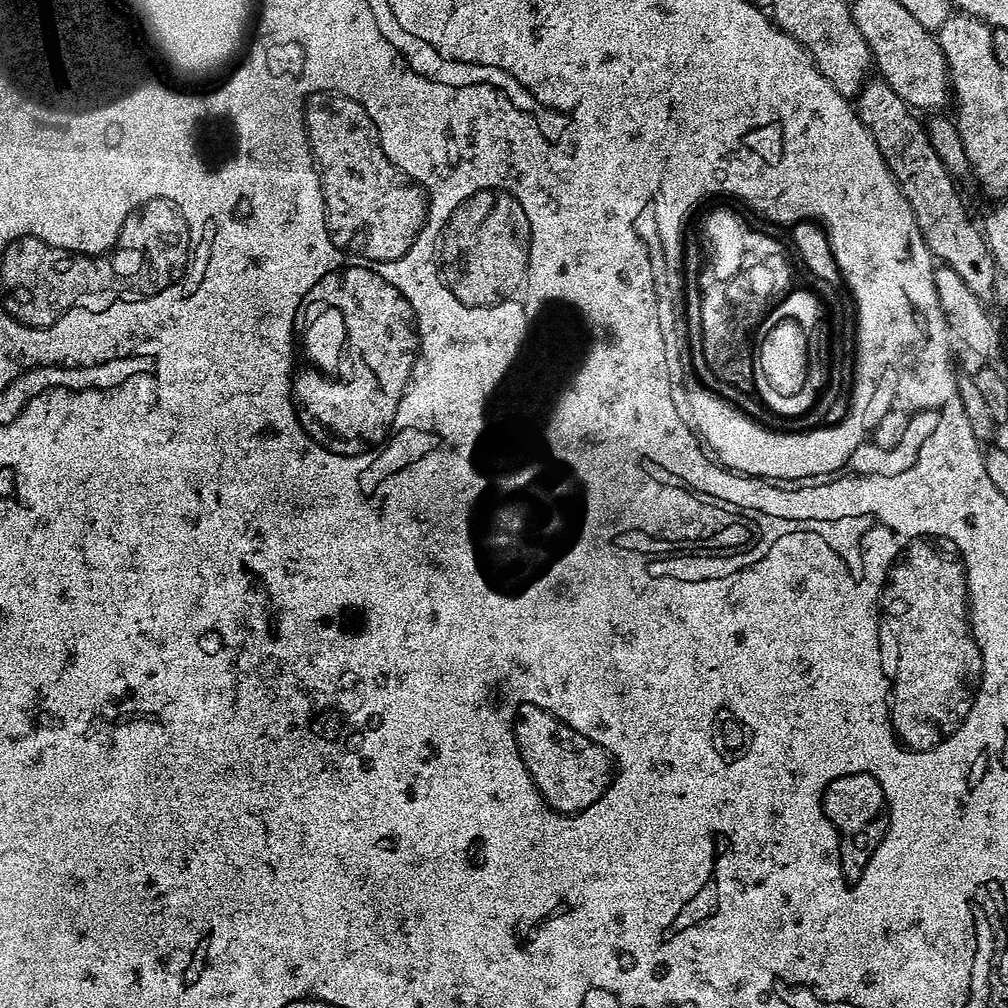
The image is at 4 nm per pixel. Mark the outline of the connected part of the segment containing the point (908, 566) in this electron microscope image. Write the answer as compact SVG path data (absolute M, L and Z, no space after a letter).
M943 538L914 540L904 549L900 559L893 564L888 572L888 580L884 584L884 591L880 594L880 649L882 650L882 662L890 673L892 729L896 732L900 743L911 748L913 752L927 752L930 748L943 745L949 736L953 736L964 725L964 719L968 717L972 703L976 701L976 690L980 687L980 675L984 671L982 670L982 654L978 650L970 627L969 600L970 572L966 567L965 557L953 540Z

